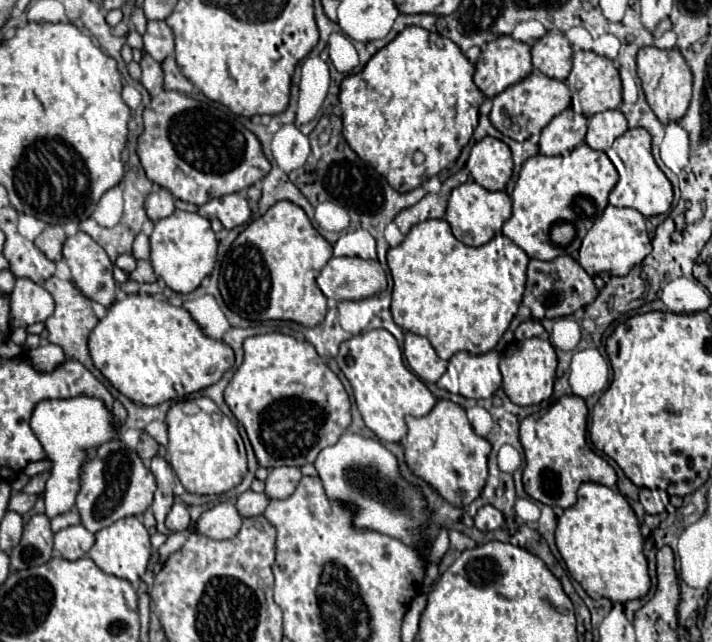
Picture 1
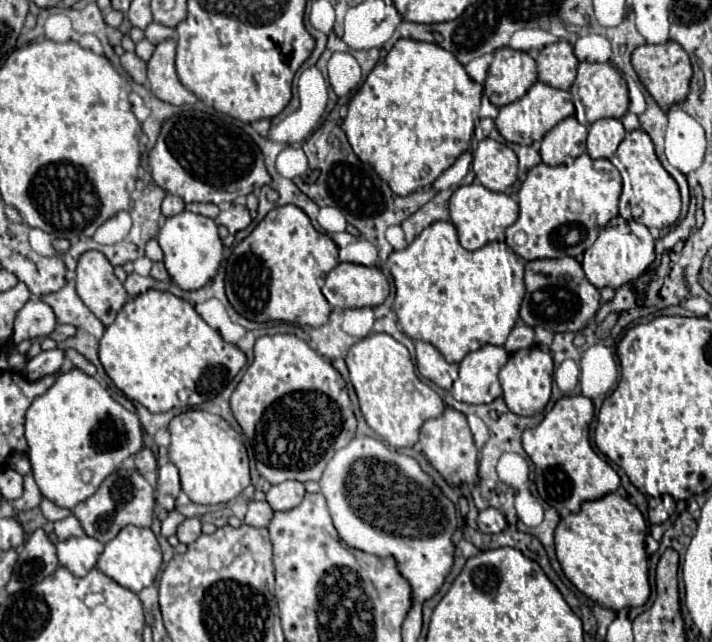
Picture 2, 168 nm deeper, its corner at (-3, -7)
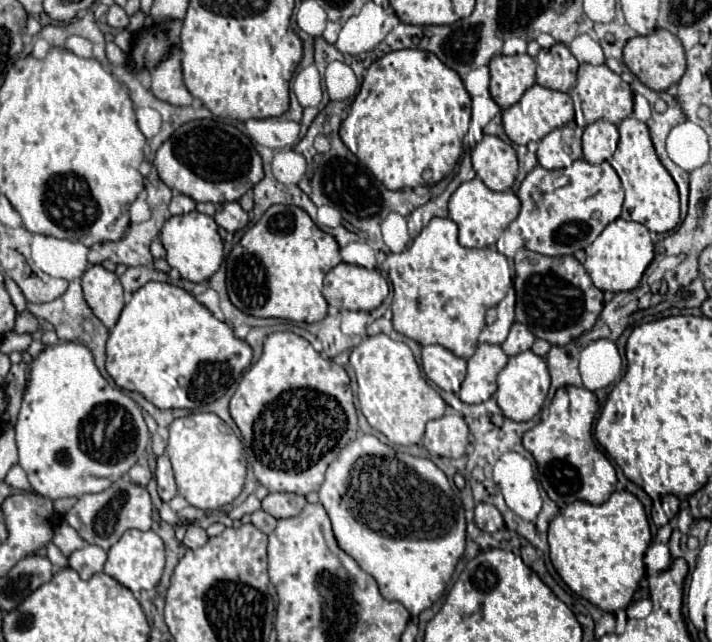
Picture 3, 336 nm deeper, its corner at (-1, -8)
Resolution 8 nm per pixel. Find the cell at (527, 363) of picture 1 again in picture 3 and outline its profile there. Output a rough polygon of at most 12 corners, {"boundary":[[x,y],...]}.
{"boundary":[[527,350],[497,374],[509,420],[531,420],[549,390],[547,362]]}

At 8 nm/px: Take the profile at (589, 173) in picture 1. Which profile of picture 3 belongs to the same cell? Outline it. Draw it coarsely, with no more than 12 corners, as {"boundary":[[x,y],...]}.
{"boundary":[[609,162],[533,168],[509,224],[545,256],[585,250],[619,218]]}

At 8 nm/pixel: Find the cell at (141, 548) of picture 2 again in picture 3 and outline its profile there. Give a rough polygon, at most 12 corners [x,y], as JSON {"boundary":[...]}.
{"boundary":[[127,530],[107,552],[105,574],[133,594],[165,568],[163,540]]}

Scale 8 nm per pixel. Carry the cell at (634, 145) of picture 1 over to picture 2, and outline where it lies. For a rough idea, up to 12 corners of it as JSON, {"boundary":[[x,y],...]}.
{"boundary":[[627,133],[610,159],[622,178],[619,215],[669,227],[675,179],[651,137]]}

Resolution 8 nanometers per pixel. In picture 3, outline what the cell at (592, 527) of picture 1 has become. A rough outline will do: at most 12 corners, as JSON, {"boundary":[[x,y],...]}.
{"boundary":[[641,500],[573,502],[549,524],[575,595],[627,608],[651,530]]}

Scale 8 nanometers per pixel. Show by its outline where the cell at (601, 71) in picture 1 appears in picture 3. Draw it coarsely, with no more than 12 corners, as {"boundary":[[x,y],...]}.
{"boundary":[[581,64],[567,93],[573,122],[619,124],[633,92],[605,64]]}

